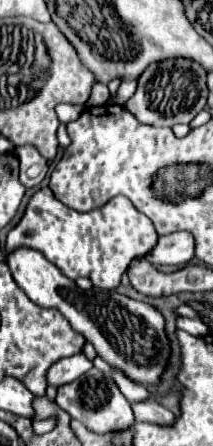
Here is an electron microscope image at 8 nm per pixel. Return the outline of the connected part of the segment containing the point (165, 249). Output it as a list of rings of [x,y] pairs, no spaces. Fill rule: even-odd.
[[[173,232],[159,236],[157,246],[149,252],[151,264],[187,264],[195,258],[195,238],[191,232]]]

